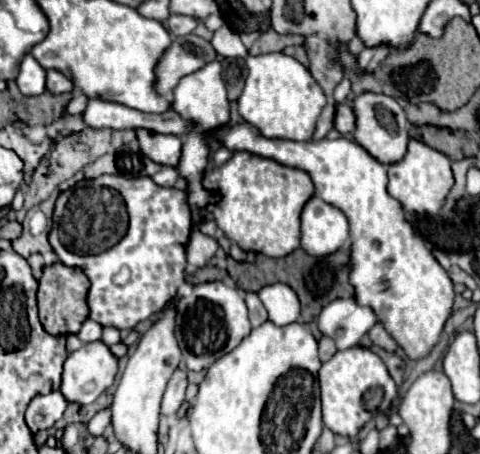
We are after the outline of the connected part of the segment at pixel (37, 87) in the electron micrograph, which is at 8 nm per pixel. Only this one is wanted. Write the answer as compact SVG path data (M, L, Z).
M25 55L17 77L17 87L23 95L41 95L45 91L45 69L35 61L33 55Z

